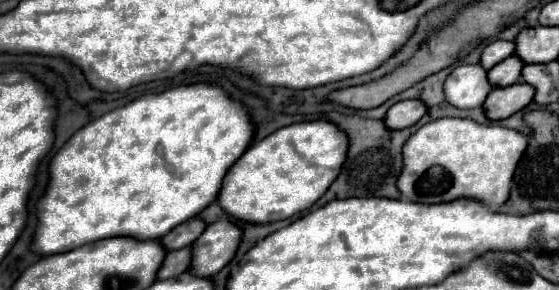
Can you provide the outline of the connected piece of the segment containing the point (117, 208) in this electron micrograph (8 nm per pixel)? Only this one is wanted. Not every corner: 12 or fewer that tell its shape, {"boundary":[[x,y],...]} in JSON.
{"boundary":[[169,88],[51,160],[33,250],[163,238],[255,140],[241,100]]}

